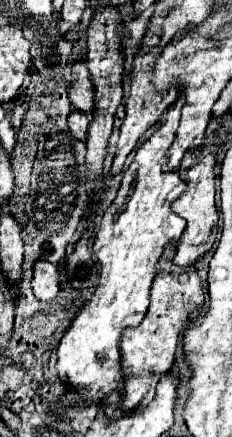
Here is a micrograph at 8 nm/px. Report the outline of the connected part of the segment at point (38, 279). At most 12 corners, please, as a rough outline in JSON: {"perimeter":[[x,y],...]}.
{"perimeter":[[49,261],[33,265],[33,293],[53,301],[59,293],[59,269]]}

